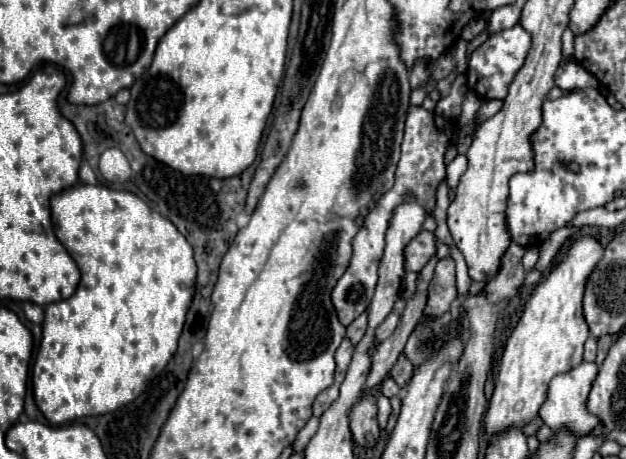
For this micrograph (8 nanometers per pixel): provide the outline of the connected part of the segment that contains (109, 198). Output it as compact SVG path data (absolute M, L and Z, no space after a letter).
M77 183L51 197L51 221L57 239L79 265L81 281L69 299L45 307L43 339L31 379L35 403L47 421L67 425L75 419L111 413L131 403L165 369L177 351L177 339L195 291L197 267L193 247L177 227L129 191Z

